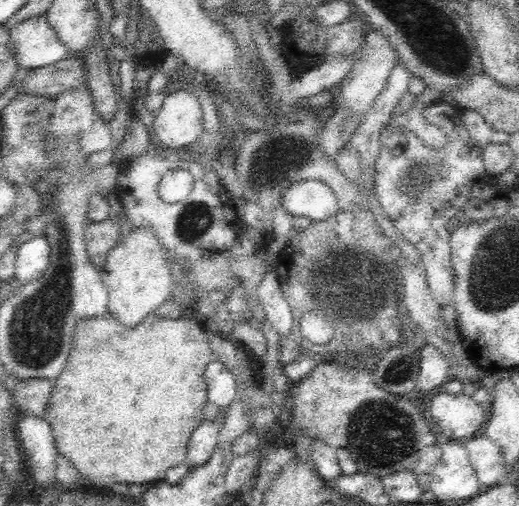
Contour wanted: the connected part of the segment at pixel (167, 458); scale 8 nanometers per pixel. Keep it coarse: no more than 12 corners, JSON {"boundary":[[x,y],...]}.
{"boundary":[[194,315],[78,321],[48,399],[90,481],[186,464],[214,355]]}

